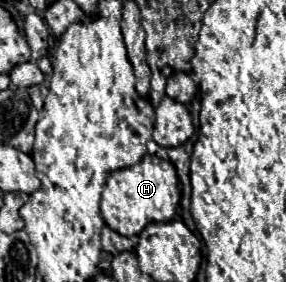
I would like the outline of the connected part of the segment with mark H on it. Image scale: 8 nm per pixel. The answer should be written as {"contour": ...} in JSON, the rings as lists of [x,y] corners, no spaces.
{"contour":[[[145,155],[133,167],[117,169],[107,177],[101,197],[101,217],[113,231],[131,237],[139,235],[149,223],[163,223],[173,219],[179,199],[181,191],[175,167],[167,159],[161,159],[157,155]]]}

